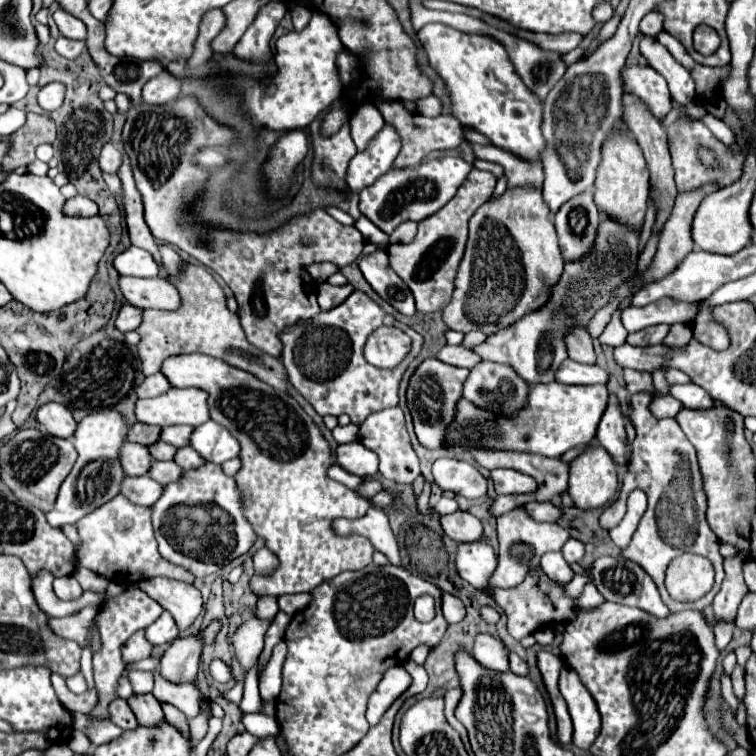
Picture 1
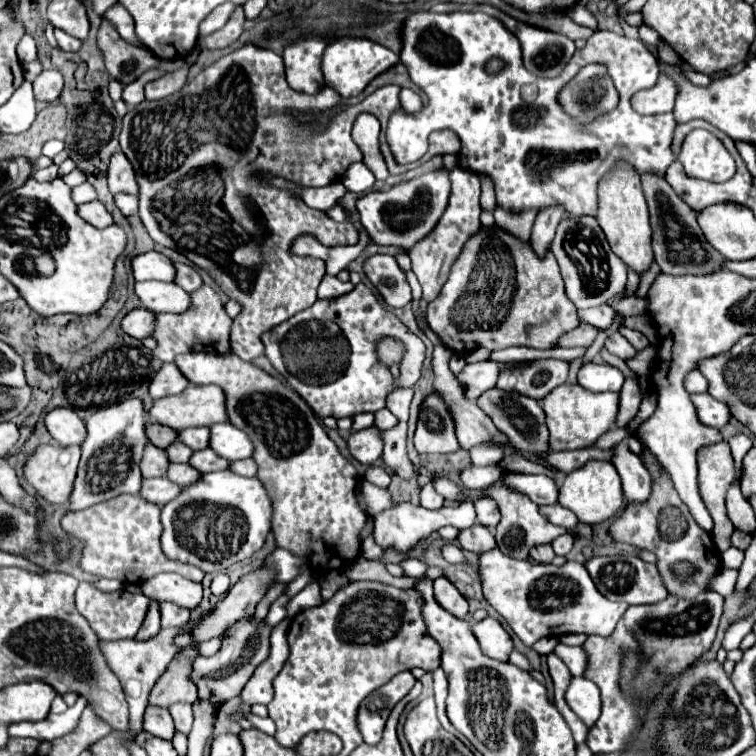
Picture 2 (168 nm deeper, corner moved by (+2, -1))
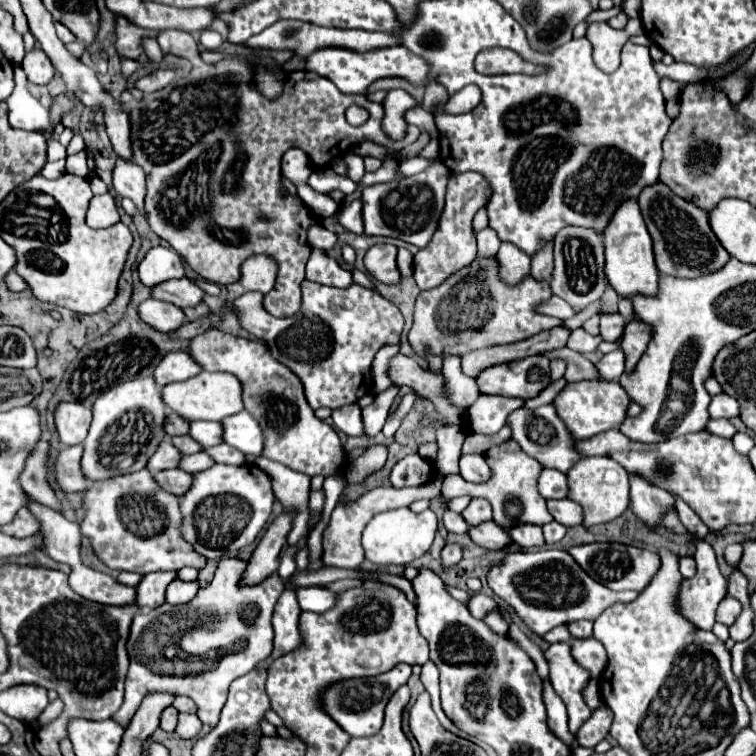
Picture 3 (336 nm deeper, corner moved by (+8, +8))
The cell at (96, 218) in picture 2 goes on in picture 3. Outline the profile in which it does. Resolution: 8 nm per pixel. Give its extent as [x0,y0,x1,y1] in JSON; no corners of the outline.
[86,193,120,227]

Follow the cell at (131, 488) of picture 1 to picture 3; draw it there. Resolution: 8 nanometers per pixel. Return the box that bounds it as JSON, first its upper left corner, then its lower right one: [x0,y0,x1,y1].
[154,469,194,497]

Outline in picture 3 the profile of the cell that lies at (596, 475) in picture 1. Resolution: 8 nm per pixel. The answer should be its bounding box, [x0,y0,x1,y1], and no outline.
[568,457,630,527]

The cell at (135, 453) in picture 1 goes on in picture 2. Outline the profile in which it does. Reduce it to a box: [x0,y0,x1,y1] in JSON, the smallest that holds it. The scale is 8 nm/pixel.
[140,444,168,478]

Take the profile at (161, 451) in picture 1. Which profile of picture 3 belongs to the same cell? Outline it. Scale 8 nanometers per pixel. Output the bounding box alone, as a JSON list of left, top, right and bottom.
[172,435,202,453]

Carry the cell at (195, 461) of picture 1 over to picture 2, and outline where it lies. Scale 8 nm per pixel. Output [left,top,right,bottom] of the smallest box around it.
[188,448,228,474]

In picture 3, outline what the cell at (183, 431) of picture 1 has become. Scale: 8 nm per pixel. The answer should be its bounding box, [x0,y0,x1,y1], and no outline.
[190,421,224,449]

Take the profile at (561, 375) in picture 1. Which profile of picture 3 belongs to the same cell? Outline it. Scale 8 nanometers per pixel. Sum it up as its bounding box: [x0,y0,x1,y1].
[596,349,626,381]

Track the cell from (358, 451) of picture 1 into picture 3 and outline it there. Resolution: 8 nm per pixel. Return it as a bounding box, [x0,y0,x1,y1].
[362,385,400,435]

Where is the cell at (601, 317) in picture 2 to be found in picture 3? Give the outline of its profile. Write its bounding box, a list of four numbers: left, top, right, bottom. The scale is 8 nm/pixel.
[536,295,574,319]

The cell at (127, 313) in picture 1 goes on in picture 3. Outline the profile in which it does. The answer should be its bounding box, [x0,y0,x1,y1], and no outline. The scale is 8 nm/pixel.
[140,297,184,333]

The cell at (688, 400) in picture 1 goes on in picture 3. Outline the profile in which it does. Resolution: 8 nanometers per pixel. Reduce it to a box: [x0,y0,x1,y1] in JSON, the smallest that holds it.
[708,393,740,419]

